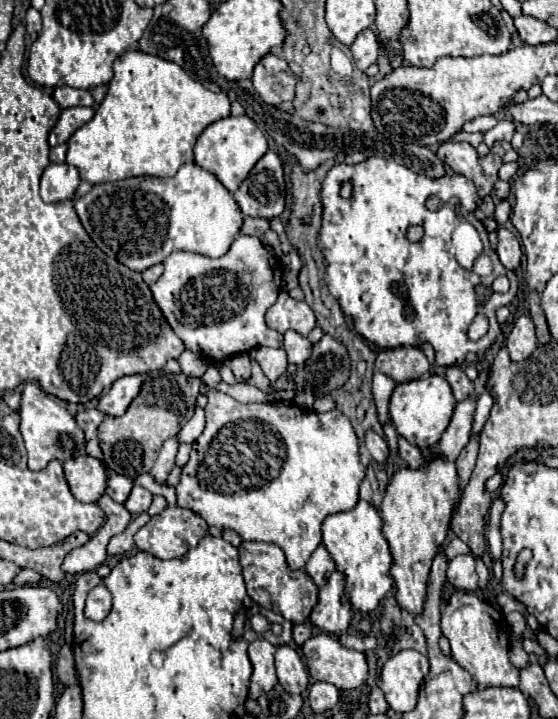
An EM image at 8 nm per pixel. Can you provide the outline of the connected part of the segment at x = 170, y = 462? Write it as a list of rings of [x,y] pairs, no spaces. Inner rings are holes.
[[[172,436],[172,438],[168,438],[168,440],[164,442],[164,446],[162,446],[162,450],[160,450],[160,456],[158,456],[158,460],[156,460],[156,464],[154,464],[152,472],[150,472],[158,482],[164,482],[164,480],[168,478],[170,470],[174,468],[178,446],[180,446],[178,436]]]

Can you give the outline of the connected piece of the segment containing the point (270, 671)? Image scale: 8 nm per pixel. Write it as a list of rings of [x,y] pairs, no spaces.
[[[258,638],[248,646],[248,656],[254,666],[248,698],[252,698],[252,700],[260,698],[264,692],[268,692],[278,682],[274,654],[276,654],[276,646],[264,638]]]

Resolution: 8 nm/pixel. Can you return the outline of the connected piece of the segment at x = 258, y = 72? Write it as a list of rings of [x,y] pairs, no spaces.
[[[268,54],[256,64],[252,82],[260,98],[270,106],[292,102],[296,94],[298,76],[292,72],[288,62],[276,54]]]

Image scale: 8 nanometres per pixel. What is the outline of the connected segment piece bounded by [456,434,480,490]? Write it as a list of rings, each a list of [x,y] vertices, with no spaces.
[[[472,434],[470,442],[466,444],[466,448],[460,452],[458,460],[456,460],[456,466],[458,466],[458,476],[460,476],[460,490],[466,486],[470,474],[472,474],[472,468],[476,464],[476,456],[478,456],[478,438],[480,434]]]

